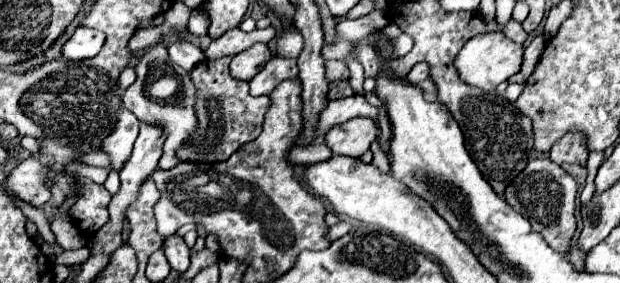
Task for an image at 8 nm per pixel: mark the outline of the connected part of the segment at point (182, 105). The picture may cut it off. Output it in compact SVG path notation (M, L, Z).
M164 44L146 48L138 58L138 62L134 64L134 70L136 70L136 82L124 90L122 106L142 122L158 122L166 126L168 138L164 142L164 156L160 158L158 168L170 170L174 168L174 164L178 164L176 146L180 146L180 142L184 142L184 138L188 138L188 134L196 130L196 88L192 86L190 74L184 68L178 68L170 60L168 48Z

